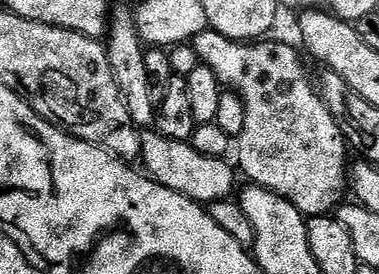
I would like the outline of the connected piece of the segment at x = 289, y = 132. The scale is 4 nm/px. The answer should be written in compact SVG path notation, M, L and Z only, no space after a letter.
M208 27L199 37L194 38L192 44L199 62L207 65L218 76L219 85L237 93L246 107L244 131L236 139L237 168L241 172L243 169L255 186L283 197L307 218L324 217L333 214L343 204L345 197L342 196L347 196L348 193L348 142L337 116L333 112L330 114L329 107L314 90L314 85L298 58L299 50L294 50L282 41L270 40L262 39L257 43L229 41Z

